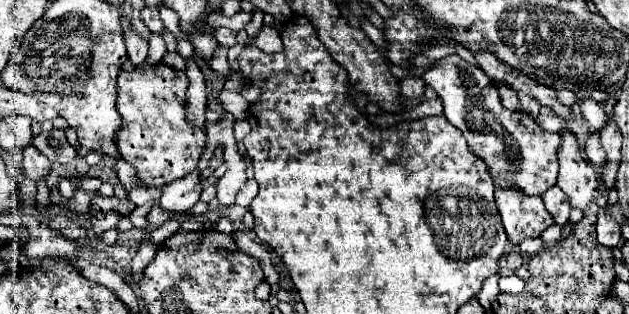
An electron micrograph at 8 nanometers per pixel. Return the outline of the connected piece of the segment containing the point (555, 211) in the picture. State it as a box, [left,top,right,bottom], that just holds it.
[544,187,570,225]

